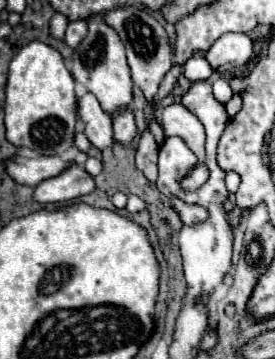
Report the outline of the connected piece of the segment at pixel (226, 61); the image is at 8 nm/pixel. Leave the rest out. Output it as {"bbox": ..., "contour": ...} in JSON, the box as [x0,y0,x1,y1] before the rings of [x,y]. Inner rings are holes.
{"bbox":[206,33,252,73],"contour":[[[226,33],[206,51],[210,67],[218,73],[228,73],[242,67],[252,57],[252,39],[246,33]]]}

